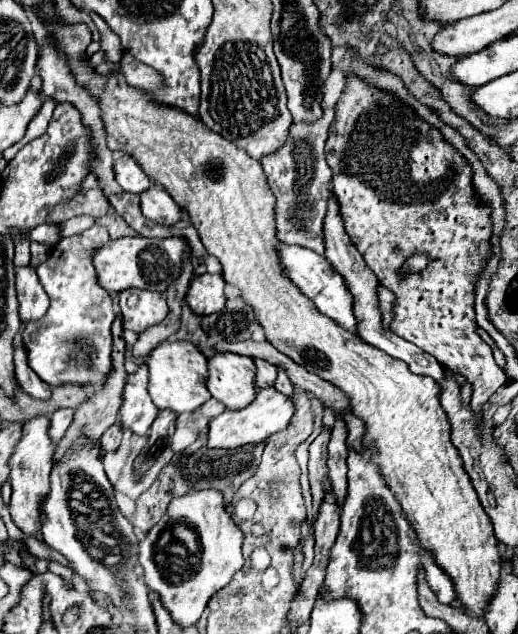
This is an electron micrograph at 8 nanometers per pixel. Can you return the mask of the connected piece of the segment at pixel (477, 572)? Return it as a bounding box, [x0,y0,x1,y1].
[48,18,502,616]

